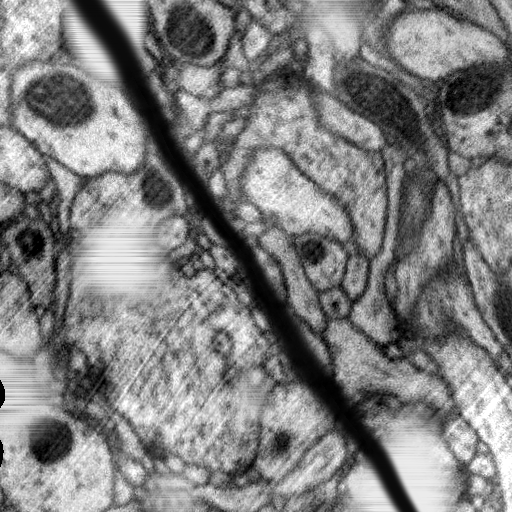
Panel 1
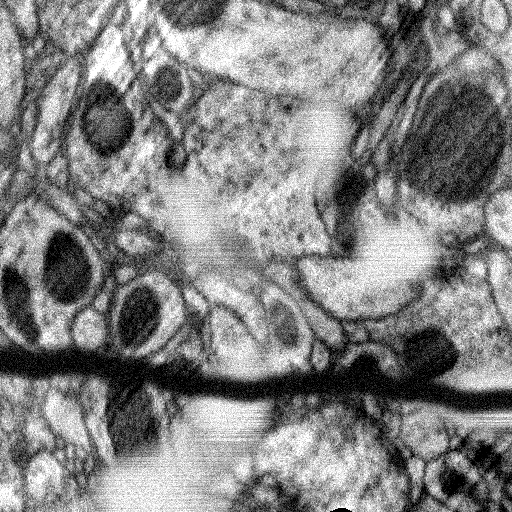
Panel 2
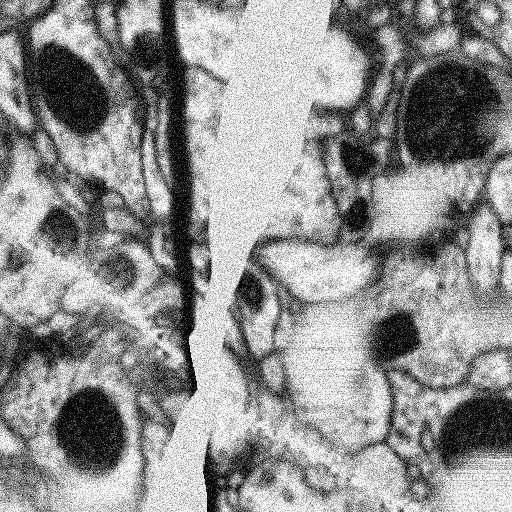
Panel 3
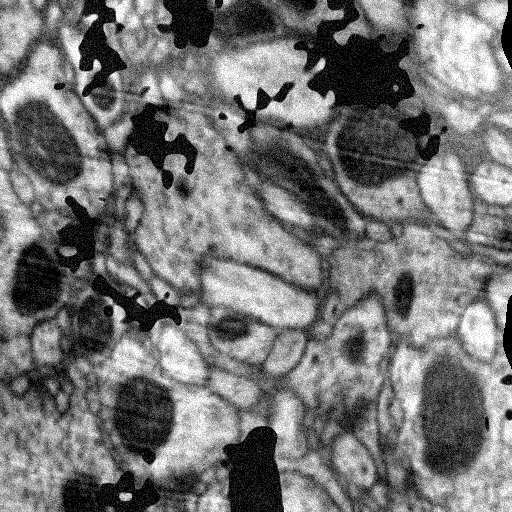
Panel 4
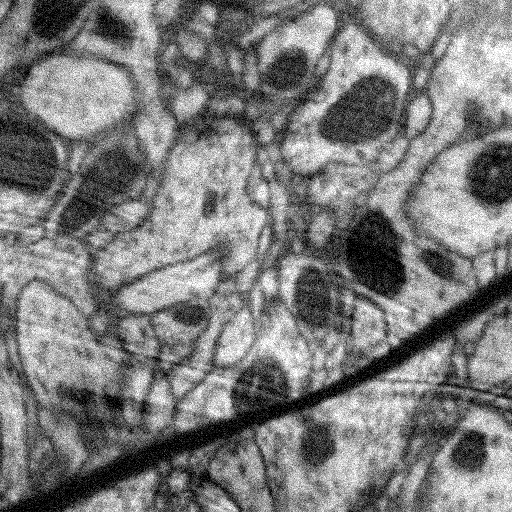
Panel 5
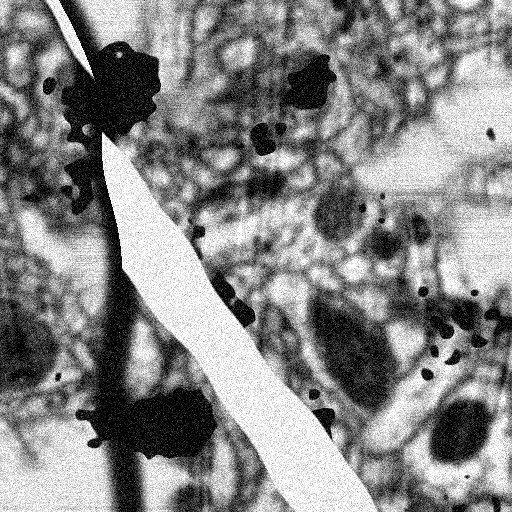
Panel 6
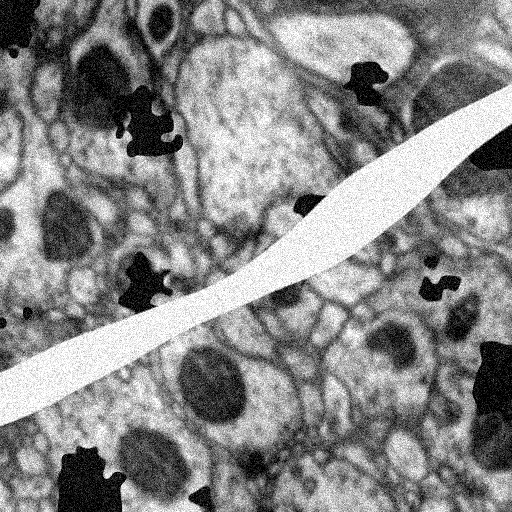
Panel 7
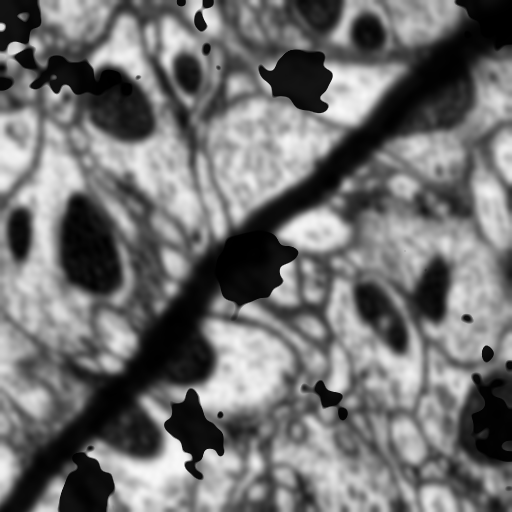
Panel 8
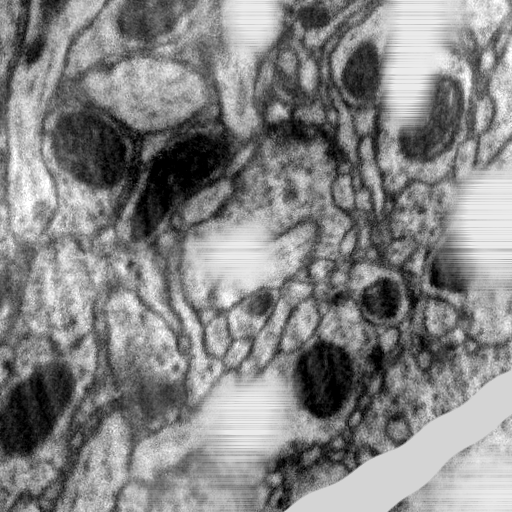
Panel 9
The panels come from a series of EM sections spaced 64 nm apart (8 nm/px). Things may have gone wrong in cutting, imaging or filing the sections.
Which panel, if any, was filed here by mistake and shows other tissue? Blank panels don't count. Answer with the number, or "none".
6

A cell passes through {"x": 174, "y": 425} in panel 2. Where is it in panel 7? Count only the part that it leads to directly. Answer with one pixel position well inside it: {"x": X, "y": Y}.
{"x": 234, "y": 507}

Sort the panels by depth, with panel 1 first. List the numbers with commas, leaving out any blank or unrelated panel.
1, 9, 5, 4, 7, 8, 3, 2

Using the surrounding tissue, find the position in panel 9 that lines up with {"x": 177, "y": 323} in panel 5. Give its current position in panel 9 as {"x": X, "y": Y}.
{"x": 247, "y": 316}

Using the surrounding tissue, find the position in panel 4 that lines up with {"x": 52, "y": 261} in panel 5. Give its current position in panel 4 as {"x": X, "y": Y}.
{"x": 358, "y": 264}

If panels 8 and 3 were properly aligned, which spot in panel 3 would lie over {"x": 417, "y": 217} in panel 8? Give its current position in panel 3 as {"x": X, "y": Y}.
{"x": 417, "y": 255}

